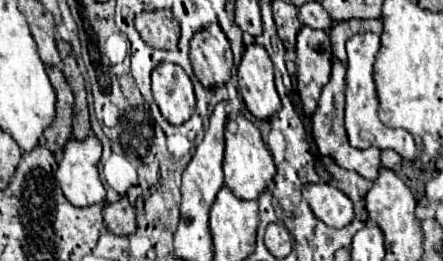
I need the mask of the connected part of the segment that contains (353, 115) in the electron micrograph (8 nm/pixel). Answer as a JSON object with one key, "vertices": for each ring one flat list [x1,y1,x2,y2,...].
{"vertices":[[366,32,366,34,354,34,348,44,348,72,346,72,346,132,350,138,350,144,354,148,370,148,376,146,380,150,394,150,404,160,416,160,420,156,420,150,414,144,414,138,402,130,402,128,390,128,384,126,378,118,378,94,376,94,376,80,374,80,374,64,376,56,380,52,380,36]]}

